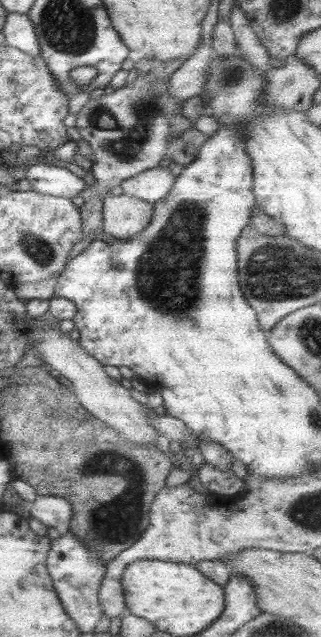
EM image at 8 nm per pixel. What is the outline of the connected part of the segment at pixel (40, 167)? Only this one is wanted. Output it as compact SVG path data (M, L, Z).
M39 163L28 166L24 178L28 180L32 191L52 195L54 197L64 197L66 199L72 199L72 197L78 196L85 188L82 178L76 177L76 174L72 174L69 170L66 170L66 168L51 164Z

